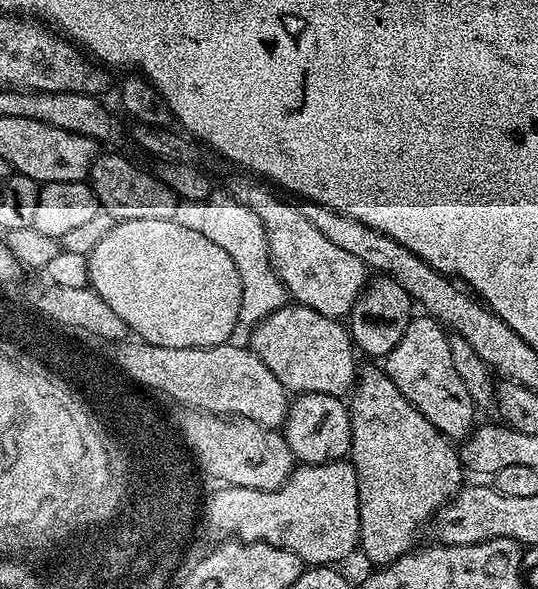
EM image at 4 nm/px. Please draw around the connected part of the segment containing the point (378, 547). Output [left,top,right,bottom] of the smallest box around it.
[347,369,466,567]

